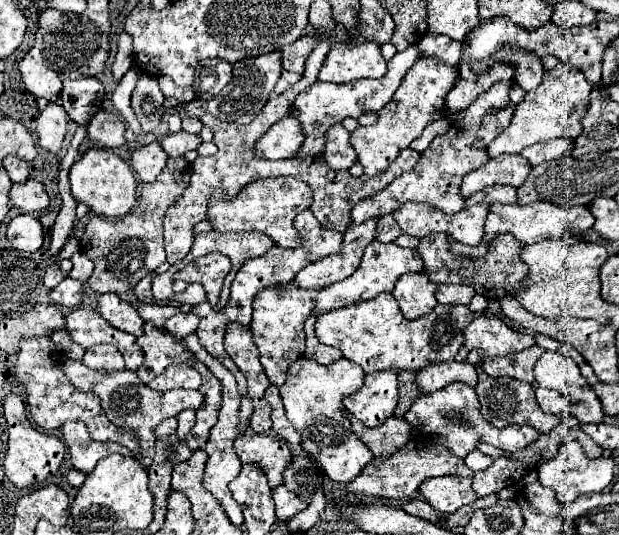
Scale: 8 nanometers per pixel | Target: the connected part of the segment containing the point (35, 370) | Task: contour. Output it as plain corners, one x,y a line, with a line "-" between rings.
34,336
34,338
22,338
20,340
20,352
18,352
18,364
16,364
16,382
24,386
26,390
26,402
30,408
30,414
34,422
44,430
56,430
64,422
80,420
86,424
92,440
110,440
118,442
132,450
134,456
140,456
140,448
136,442
136,432
130,428
118,428
112,424
106,414
100,408
100,398
96,394
86,394
80,390
74,390
68,382
68,378
62,372
62,354
56,350
50,336

